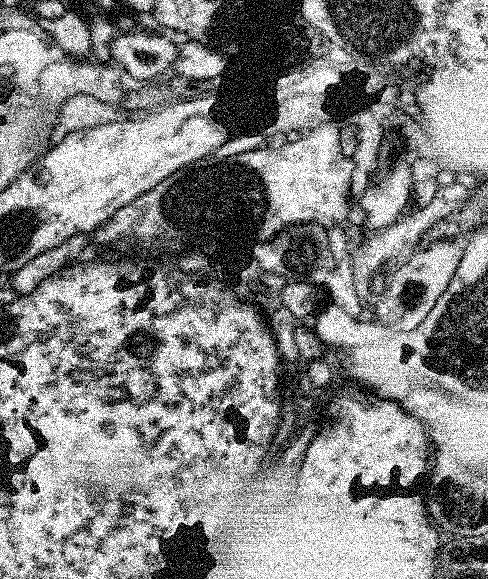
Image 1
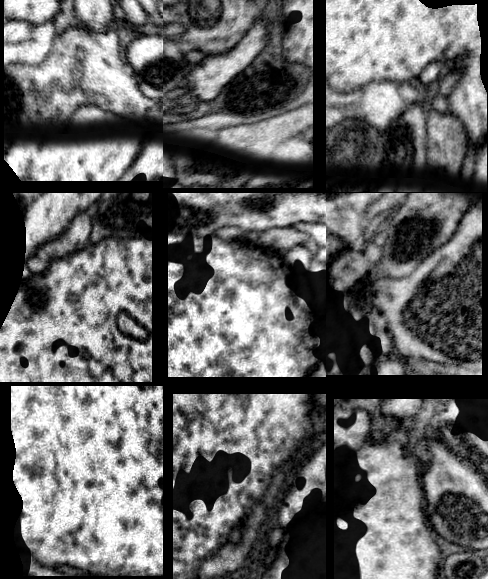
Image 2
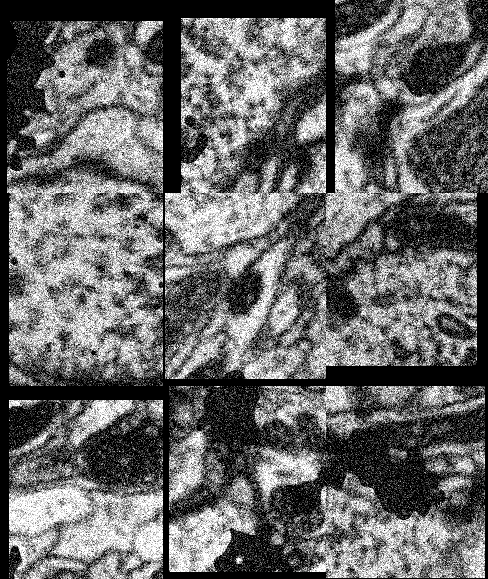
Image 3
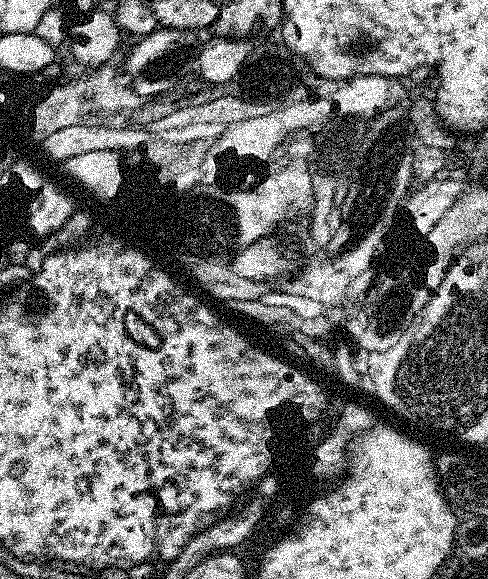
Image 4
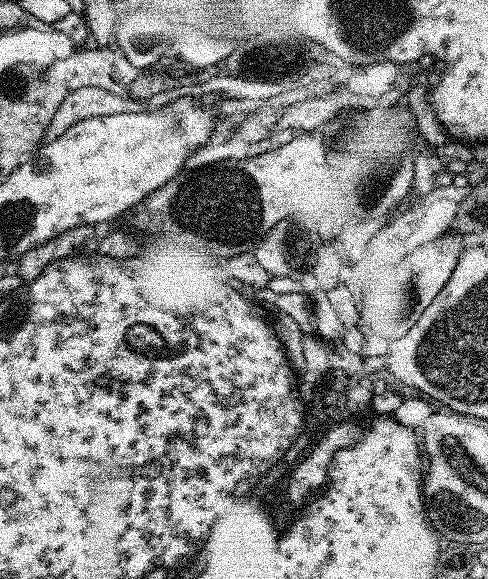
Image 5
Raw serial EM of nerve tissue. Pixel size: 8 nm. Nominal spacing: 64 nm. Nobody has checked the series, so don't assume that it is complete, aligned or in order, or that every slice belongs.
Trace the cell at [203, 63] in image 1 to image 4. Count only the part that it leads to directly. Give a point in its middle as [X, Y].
[219, 62]

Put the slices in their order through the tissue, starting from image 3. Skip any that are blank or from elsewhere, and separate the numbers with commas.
3, 2, 4, 5, 1

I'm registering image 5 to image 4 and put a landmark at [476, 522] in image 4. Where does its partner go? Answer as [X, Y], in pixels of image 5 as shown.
[452, 550]

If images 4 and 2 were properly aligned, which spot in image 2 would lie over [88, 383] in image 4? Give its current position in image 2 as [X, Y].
[77, 377]

